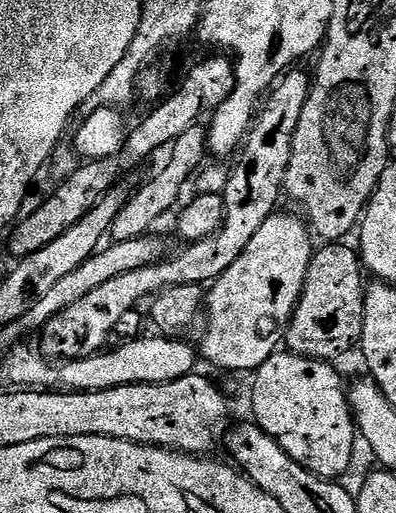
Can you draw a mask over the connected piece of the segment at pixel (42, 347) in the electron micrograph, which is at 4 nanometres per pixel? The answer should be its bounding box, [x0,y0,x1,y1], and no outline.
[38,67,312,363]

